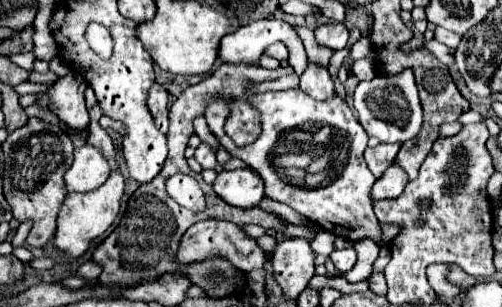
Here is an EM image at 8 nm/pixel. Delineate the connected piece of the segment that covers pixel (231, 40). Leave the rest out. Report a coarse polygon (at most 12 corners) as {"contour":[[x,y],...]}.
{"contour":[[260,19],[226,35],[224,63],[258,63],[270,43],[288,47],[296,75],[306,69],[306,51],[294,27]]}

